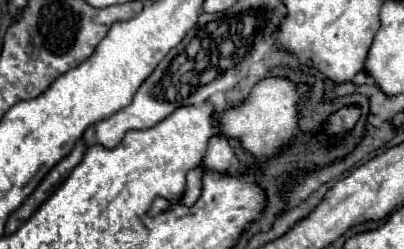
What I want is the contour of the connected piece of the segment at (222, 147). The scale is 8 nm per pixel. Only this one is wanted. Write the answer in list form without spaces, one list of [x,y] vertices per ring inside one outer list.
[[[213,136],[207,148],[207,154],[203,158],[203,164],[209,170],[225,172],[231,168],[231,158],[233,158],[233,148],[229,146],[229,142],[223,136]]]

